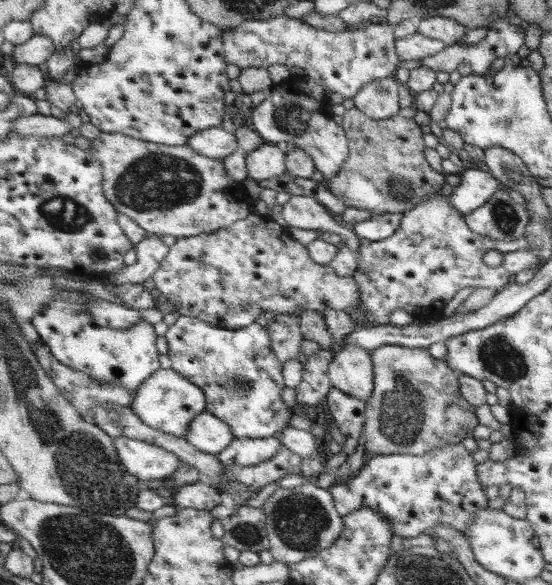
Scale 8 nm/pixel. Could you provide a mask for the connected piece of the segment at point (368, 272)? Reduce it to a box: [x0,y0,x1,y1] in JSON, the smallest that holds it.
[350,195,531,327]

